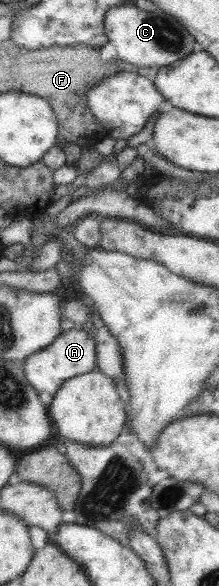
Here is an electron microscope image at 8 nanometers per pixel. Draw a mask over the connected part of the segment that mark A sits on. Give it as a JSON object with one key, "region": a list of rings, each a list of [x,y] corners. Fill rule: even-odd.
{"region":[[[80,328],[61,333],[46,349],[29,356],[23,362],[24,374],[29,385],[37,391],[39,400],[47,406],[57,394],[64,381],[97,369],[96,344],[92,337]]]}

